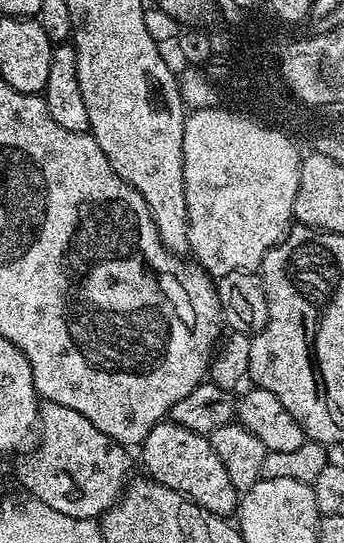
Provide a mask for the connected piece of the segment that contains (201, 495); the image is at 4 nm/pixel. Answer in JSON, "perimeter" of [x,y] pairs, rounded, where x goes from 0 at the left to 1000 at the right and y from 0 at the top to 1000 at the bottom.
{"perimeter":[[[500,775],[453,779],[427,797],[427,805],[404,820],[410,853],[422,858],[419,873],[471,890],[480,897],[509,901],[523,912],[564,919],[590,937],[645,952],[666,952],[695,932],[695,908],[683,893],[672,893],[672,878],[660,878],[660,864],[648,864],[648,849],[613,827],[605,801],[581,801],[555,790],[532,790],[532,783]]]}

